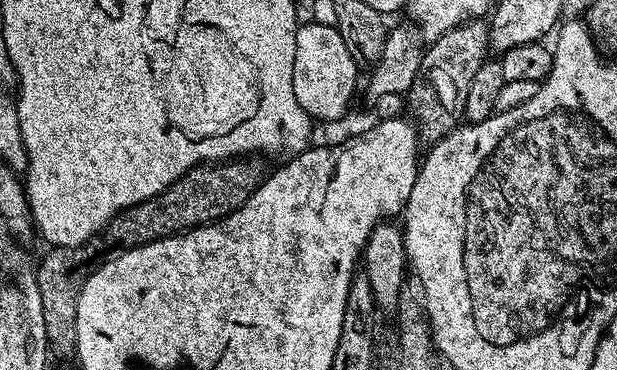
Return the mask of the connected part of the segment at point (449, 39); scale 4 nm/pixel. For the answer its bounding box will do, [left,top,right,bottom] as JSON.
[408,20,490,143]

